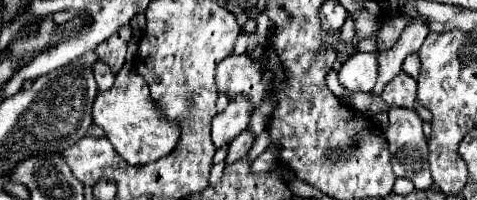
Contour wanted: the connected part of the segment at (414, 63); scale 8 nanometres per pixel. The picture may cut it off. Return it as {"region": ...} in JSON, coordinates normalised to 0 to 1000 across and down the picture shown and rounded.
{"region":[[[864,265],[847,295],[847,325],[843,325],[843,355],[851,355],[860,385],[878,385],[883,310],[876,265]]]}

